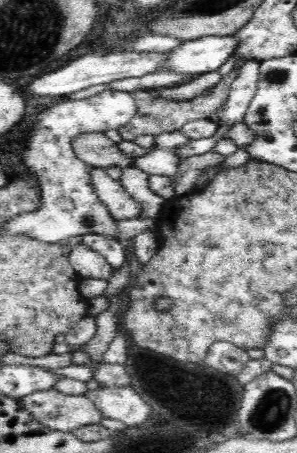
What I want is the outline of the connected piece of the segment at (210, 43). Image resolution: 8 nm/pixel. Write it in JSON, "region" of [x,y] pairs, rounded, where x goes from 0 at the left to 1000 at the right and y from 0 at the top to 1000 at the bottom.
{"region":[[[694,79],[616,91],[593,108],[566,113],[552,148],[532,157],[613,159],[640,166],[731,159],[754,135],[801,108],[801,84],[771,79]]]}

